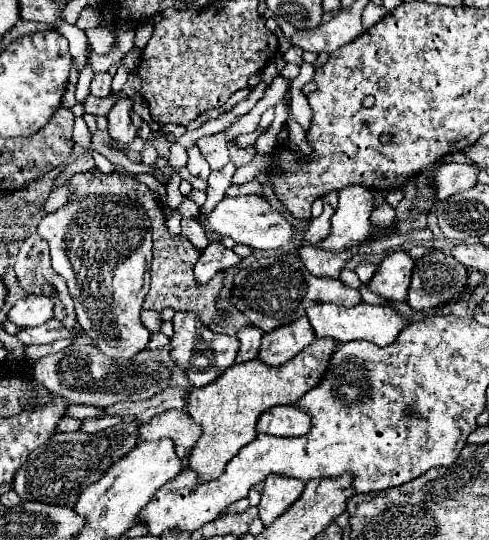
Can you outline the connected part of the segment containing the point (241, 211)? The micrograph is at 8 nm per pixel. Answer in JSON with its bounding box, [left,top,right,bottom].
[200,195,296,249]

